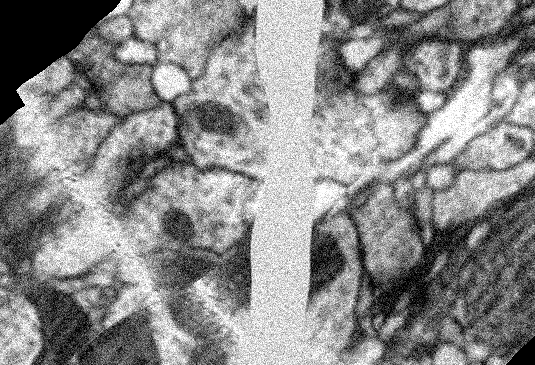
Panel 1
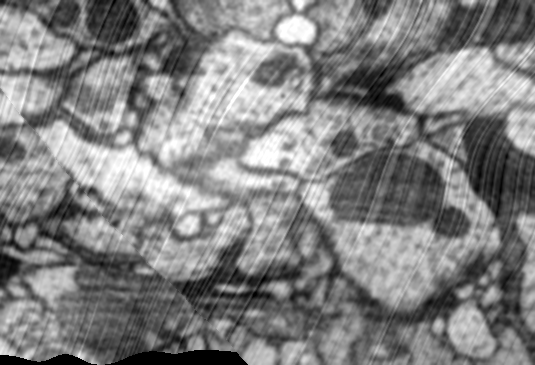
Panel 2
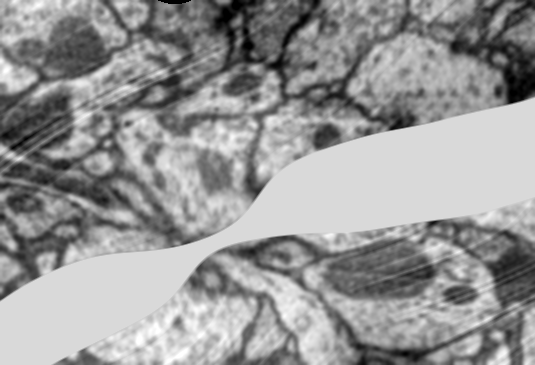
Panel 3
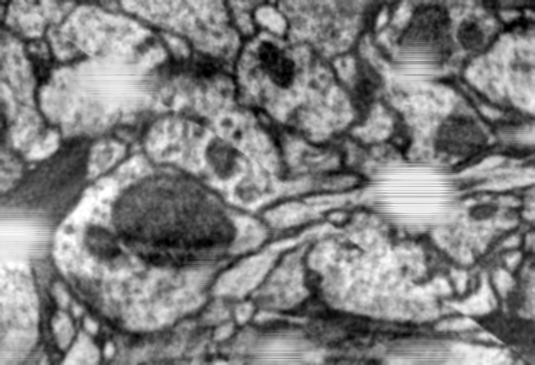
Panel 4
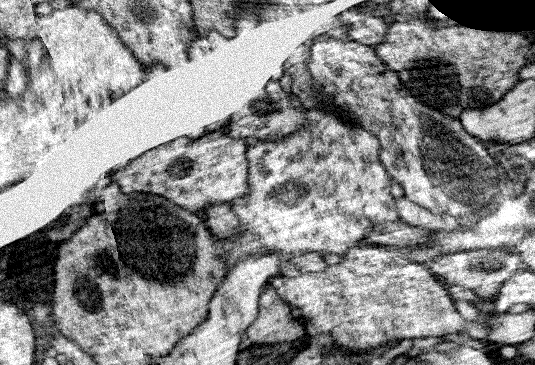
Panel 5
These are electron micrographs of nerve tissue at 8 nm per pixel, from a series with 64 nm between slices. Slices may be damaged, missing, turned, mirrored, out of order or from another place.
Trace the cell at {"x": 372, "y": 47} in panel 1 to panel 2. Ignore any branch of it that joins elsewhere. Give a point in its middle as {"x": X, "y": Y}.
{"x": 147, "y": 59}

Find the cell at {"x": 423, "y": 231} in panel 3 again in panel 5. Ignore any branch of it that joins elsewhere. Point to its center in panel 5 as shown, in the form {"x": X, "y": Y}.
{"x": 203, "y": 170}

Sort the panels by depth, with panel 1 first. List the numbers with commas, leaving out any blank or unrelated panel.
1, 2, 4, 3, 5

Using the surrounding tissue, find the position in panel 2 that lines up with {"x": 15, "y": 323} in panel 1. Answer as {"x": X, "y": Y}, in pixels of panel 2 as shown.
{"x": 528, "y": 117}

